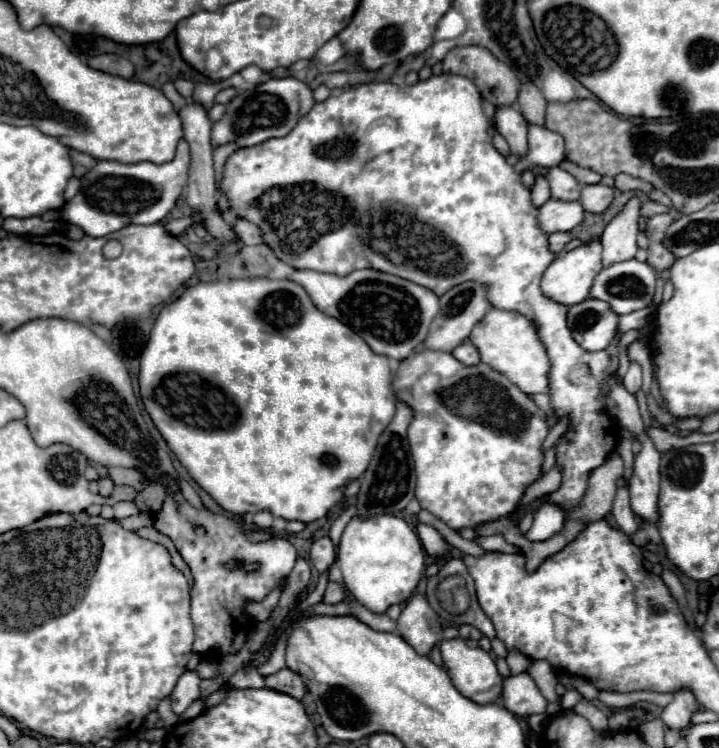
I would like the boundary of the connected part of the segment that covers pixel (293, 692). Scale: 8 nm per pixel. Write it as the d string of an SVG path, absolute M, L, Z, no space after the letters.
M284 668L276 674L272 674L270 678L266 678L266 688L276 690L276 692L284 692L288 696L294 696L296 700L302 700L304 692L306 692L306 686L304 686L302 678L288 668Z

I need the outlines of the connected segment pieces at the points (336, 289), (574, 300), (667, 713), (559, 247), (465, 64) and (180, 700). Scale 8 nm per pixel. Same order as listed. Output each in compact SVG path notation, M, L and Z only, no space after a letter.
M372 268L356 270L346 276L322 274L314 270L292 270L288 280L298 282L314 306L350 326L376 352L394 360L410 356L428 336L430 320L438 314L438 296L400 276L384 274Z
M598 240L590 242L590 244L582 244L562 256L558 256L544 272L542 276L542 294L558 304L564 304L564 306L574 306L582 300L588 298L590 294L590 286L594 282L594 276L602 270L602 245Z
M678 690L674 692L674 700L664 708L660 718L664 724L672 730L682 730L690 724L690 718L696 710L696 698L688 690Z
M554 232L548 236L548 246L550 246L550 252L554 252L554 256L562 254L564 252L564 246L568 242L572 242L574 236L570 232Z
M460 46L460 48L452 48L446 58L444 58L444 72L446 74L460 74L470 78L478 92L490 100L494 106L510 106L516 102L518 98L518 88L520 88L520 80L516 78L516 74L504 64L500 62L496 56L492 56L490 52L486 52L486 48L478 48L478 46Z
M184 672L172 692L172 710L180 716L200 696L200 676L196 672Z

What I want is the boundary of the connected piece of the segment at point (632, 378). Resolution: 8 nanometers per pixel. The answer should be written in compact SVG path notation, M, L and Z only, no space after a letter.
M636 362L630 364L630 368L628 368L626 376L624 376L624 384L626 384L626 390L634 392L634 394L642 388L642 368Z

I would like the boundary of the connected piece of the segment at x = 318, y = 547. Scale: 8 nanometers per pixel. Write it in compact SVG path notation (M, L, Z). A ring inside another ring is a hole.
M328 536L318 538L310 548L310 562L318 572L326 572L330 568L330 564L334 562L334 556L336 556L334 544Z

